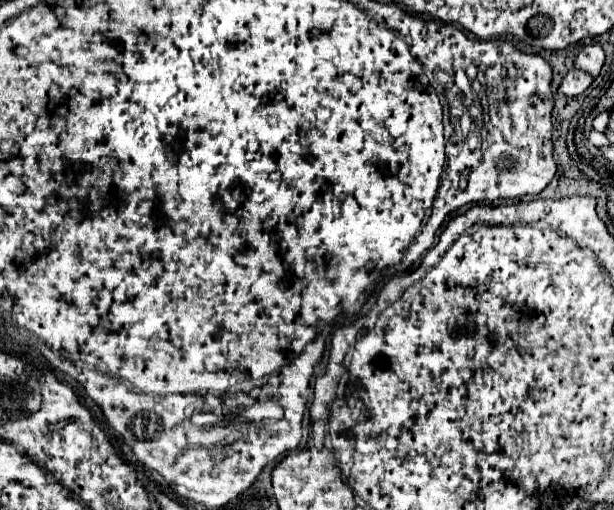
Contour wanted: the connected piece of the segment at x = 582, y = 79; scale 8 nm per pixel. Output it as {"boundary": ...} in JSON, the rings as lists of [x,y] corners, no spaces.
{"boundary":[[[572,68],[572,70],[564,76],[560,90],[562,90],[566,96],[580,96],[584,90],[590,88],[592,82],[594,82],[594,78],[592,78],[588,72],[582,72],[582,70],[578,70],[578,68]]]}

